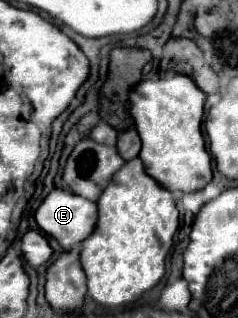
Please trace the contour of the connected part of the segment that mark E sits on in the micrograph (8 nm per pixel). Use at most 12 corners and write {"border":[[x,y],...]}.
{"border":[[54,189],[36,211],[38,227],[64,251],[96,227],[96,203]]}

